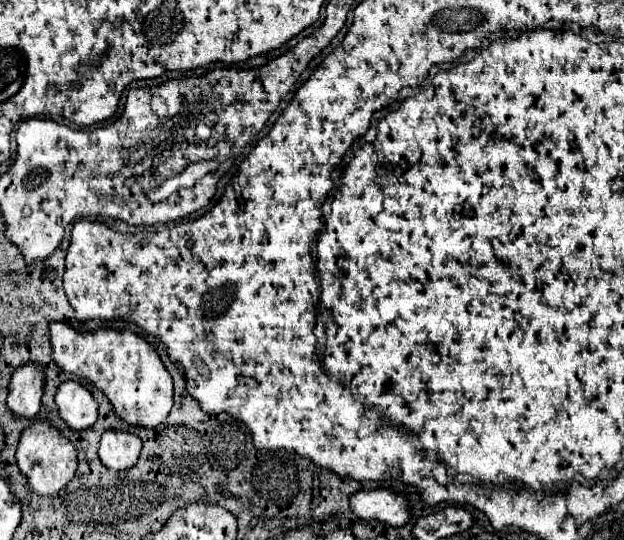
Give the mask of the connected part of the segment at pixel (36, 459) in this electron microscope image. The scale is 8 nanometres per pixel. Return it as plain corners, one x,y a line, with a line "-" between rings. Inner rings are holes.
34,421
22,431
16,461
20,471
28,477
28,485
32,487
34,493
56,495
74,477
78,467
78,451
72,445
72,441
66,439
52,423

